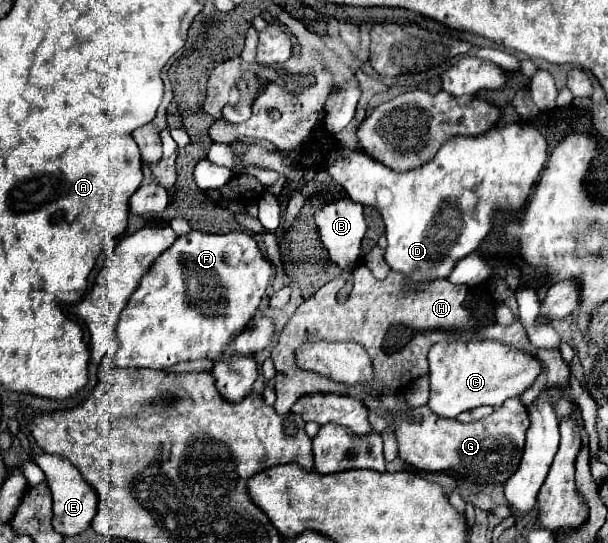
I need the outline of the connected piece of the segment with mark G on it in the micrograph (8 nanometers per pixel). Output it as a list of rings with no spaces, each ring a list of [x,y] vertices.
[[[379,394],[373,400],[365,400],[365,406],[377,432],[395,428],[399,458],[403,458],[409,466],[423,472],[459,474],[467,482],[477,482],[477,486],[503,484],[511,478],[521,462],[521,452],[530,424],[527,407],[517,398],[505,400],[505,404],[491,416],[469,424],[437,418],[427,406],[403,408],[403,400],[399,396]]]

